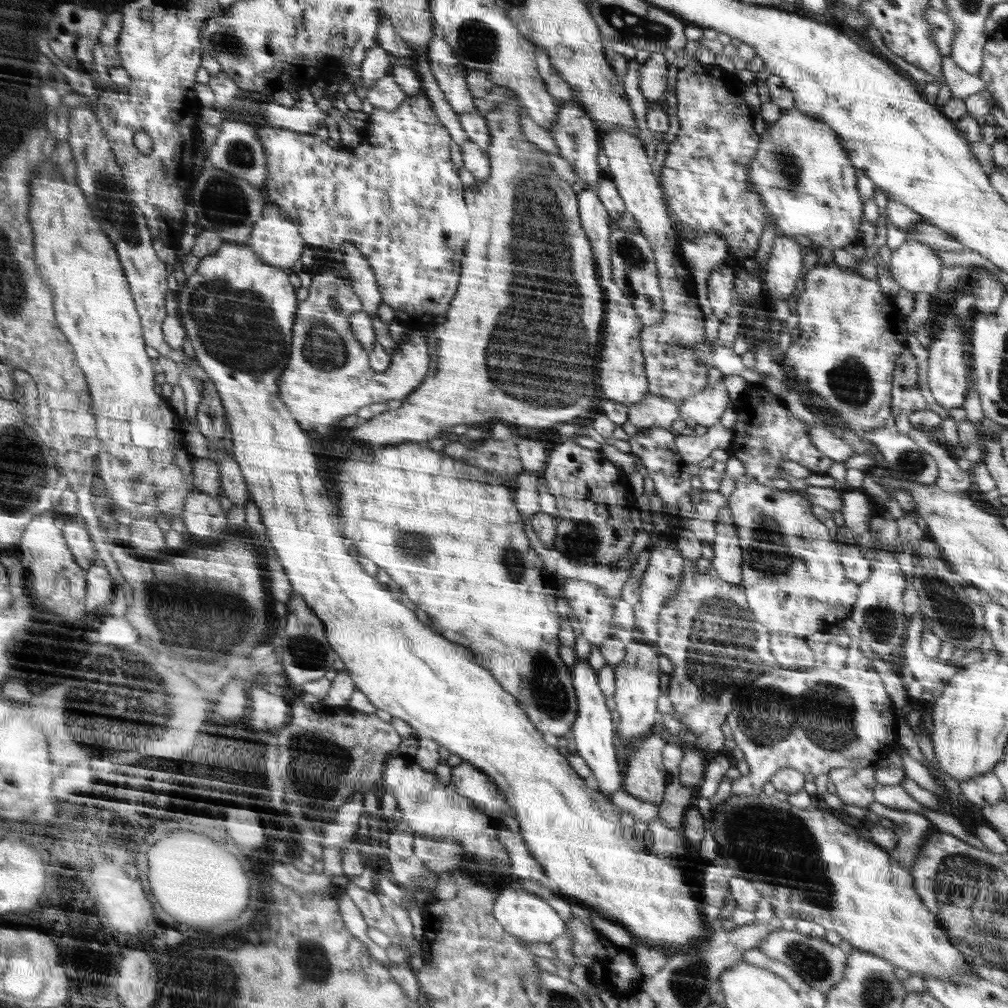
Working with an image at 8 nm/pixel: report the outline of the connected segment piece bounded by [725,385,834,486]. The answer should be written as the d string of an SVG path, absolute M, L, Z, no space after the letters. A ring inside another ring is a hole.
M762 385L750 386L745 394L735 401L736 422L732 426L730 446L725 449L729 456L738 458L744 465L744 476L764 486L770 486L771 480L780 478L783 460L797 462L811 472L828 472L834 460L828 458L815 445L809 428L803 421L790 414L768 388Z

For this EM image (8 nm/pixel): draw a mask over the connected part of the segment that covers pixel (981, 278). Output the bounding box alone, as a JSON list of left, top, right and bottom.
[972,269,1006,314]

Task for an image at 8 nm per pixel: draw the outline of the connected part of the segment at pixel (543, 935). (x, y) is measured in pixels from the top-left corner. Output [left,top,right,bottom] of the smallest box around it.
[494,888,566,944]

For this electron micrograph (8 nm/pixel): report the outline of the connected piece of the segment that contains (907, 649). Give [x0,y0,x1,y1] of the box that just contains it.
[902,606,963,690]

